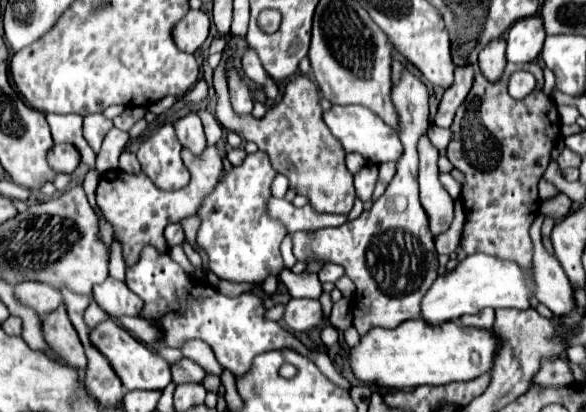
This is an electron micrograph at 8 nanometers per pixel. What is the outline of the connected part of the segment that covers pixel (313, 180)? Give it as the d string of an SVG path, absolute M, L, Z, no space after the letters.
M225 62L219 64L213 78L219 96L215 116L221 122L221 126L227 128L229 132L239 134L245 140L255 142L259 150L267 152L277 172L289 178L289 186L295 188L297 194L305 194L309 198L313 210L331 212L331 214L349 214L355 200L353 174L345 168L345 152L343 148L339 148L339 142L325 144L325 138L333 138L333 136L331 132L327 132L327 126L323 122L321 92L317 84L309 76L299 74L293 80L289 80L281 102L269 108L269 112L261 120L253 116L247 116L247 120L243 120L241 116L235 116L231 108L223 64Z

